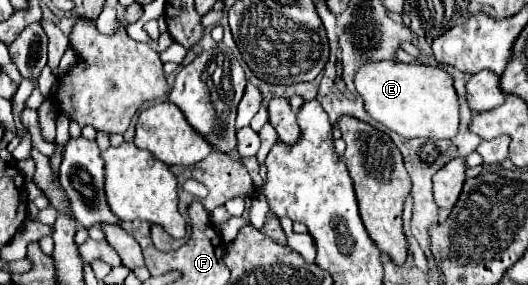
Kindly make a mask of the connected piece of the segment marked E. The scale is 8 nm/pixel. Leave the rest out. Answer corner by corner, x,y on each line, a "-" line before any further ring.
378,61
358,69
354,85
362,95
370,117
402,137
454,139
458,133
458,95
452,75
448,75
444,69
406,65
398,61

